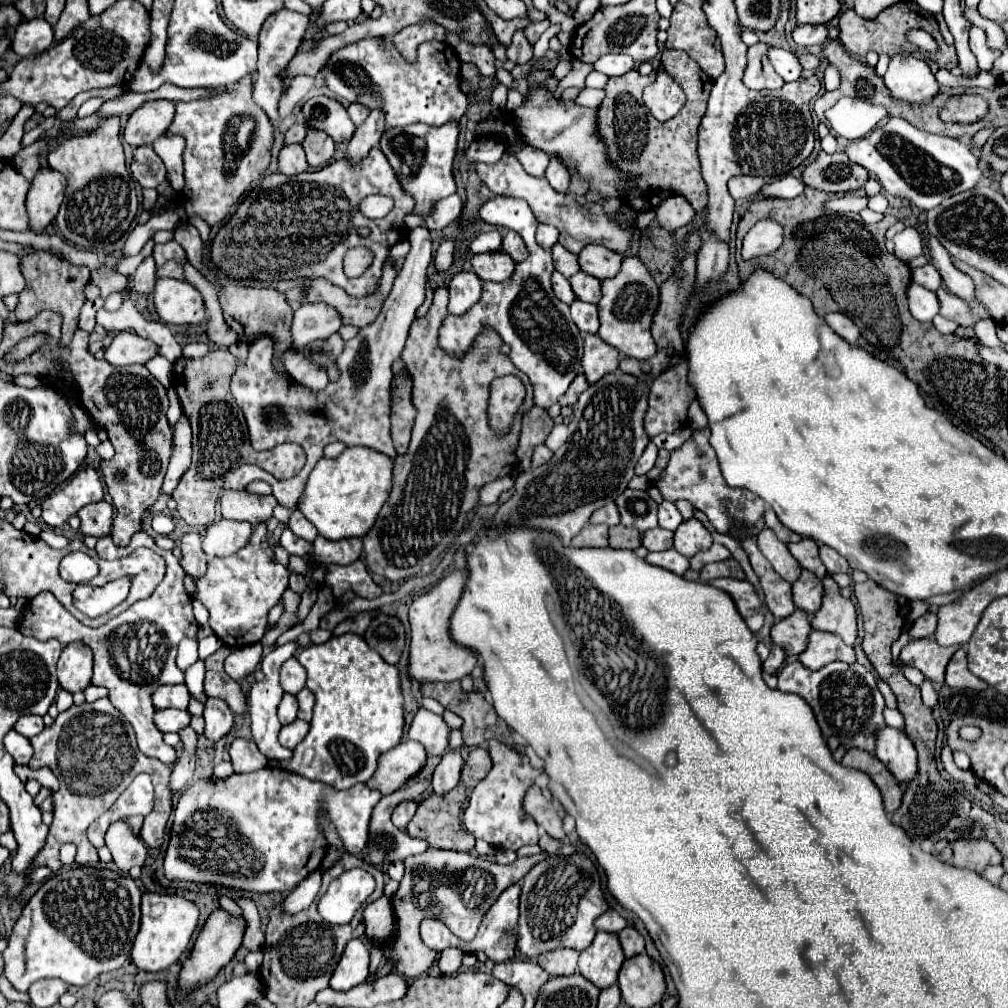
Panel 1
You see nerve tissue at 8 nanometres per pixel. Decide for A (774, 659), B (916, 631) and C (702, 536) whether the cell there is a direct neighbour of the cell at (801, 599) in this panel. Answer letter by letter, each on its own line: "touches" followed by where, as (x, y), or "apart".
A: apart
B: apart
C: apart

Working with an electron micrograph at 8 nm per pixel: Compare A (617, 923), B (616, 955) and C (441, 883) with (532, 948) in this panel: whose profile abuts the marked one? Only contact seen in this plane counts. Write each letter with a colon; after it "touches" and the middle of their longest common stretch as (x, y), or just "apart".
A: touches (596, 918)
B: touches (590, 943)
C: touches (532, 867)

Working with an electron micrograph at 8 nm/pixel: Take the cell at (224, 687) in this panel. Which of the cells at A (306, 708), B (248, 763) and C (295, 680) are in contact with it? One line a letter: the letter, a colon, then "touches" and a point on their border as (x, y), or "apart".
A: apart
B: apart
C: apart

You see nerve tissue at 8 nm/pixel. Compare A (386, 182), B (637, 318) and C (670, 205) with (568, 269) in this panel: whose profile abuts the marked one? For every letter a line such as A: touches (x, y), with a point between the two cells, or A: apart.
A: apart
B: apart
C: apart

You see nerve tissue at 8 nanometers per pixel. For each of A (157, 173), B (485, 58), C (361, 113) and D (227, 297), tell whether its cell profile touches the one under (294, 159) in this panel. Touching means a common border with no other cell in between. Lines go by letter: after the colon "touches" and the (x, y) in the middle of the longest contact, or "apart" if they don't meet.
A: apart
B: apart
C: apart
D: apart

